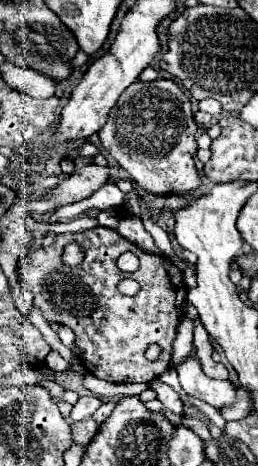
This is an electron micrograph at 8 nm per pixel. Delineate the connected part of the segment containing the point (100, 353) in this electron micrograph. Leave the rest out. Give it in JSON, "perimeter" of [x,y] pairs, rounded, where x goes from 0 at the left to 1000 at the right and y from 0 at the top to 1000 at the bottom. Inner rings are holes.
{"perimeter":[[[364,487],[310,500],[217,504],[194,530],[93,547],[70,564],[70,582],[85,607],[132,629],[132,655],[163,667],[171,685],[264,697],[287,710],[302,745],[295,766],[341,800],[426,822],[581,822],[667,788],[667,732],[713,680],[729,620],[705,582],[643,547],[543,534],[450,491]],[[279,517],[310,521],[333,543],[302,573],[240,569],[233,556],[248,526]],[[481,539],[512,539],[543,552],[535,582],[473,586],[450,573],[450,556]],[[488,594],[543,607],[535,633],[488,637],[450,620],[457,603]],[[581,736],[612,736],[636,749],[612,775],[574,775],[558,766]]]}

